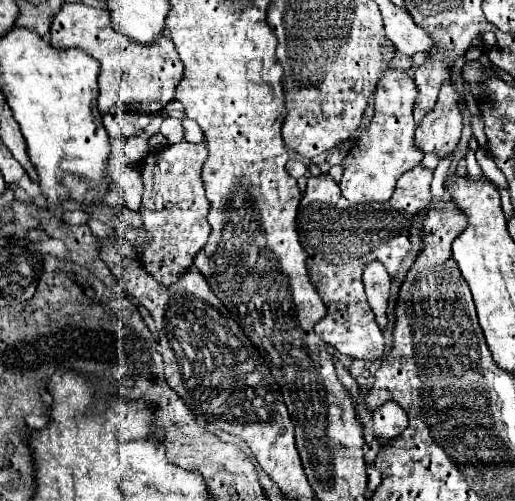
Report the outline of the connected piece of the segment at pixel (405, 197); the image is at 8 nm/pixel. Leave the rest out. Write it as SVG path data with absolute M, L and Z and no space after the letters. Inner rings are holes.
M419 165L397 181L393 197L383 203L349 203L341 197L339 185L327 173L307 179L307 189L297 211L297 233L307 253L309 279L327 307L327 315L313 329L339 353L363 361L373 361L383 355L384 336L365 297L361 269L365 261L377 259L387 267L389 275L397 273L399 263L411 247L407 237L411 217L429 207L433 199L429 191L431 179L433 171Z

